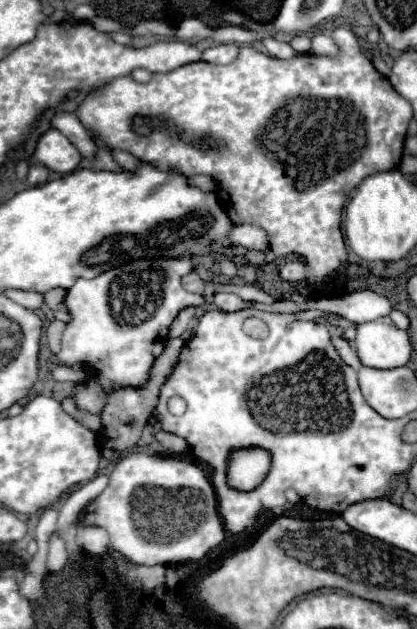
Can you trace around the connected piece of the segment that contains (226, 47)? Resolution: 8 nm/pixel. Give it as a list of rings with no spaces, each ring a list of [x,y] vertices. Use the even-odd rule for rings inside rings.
[[[218,44],[218,46],[212,46],[212,48],[204,50],[202,60],[212,62],[212,64],[230,64],[230,62],[236,60],[238,50],[240,48],[236,44]]]

